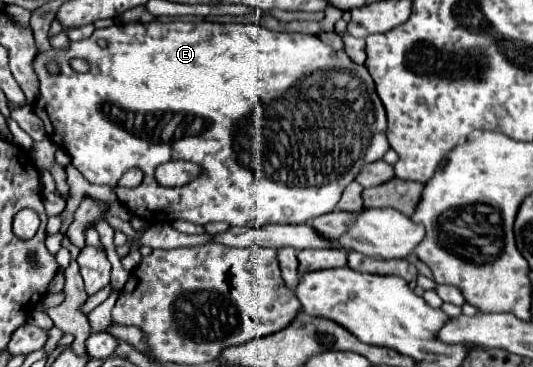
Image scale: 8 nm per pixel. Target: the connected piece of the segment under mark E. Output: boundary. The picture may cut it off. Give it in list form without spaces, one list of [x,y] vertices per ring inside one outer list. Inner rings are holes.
[[[130,22],[130,24],[114,24],[110,28],[102,28],[102,30],[94,30],[94,34],[86,40],[80,40],[80,42],[70,42],[70,48],[64,52],[64,50],[48,50],[40,56],[36,56],[34,60],[34,68],[36,68],[36,74],[38,74],[38,80],[40,80],[40,98],[38,102],[34,104],[34,112],[42,118],[44,122],[44,128],[50,136],[50,140],[54,140],[60,148],[66,148],[66,152],[70,154],[72,158],[72,164],[82,172],[82,176],[90,182],[90,184],[110,184],[110,186],[116,186],[116,180],[122,178],[122,174],[128,172],[128,168],[140,168],[144,172],[144,180],[140,186],[136,188],[126,188],[126,186],[120,186],[116,188],[116,194],[118,194],[118,200],[138,218],[142,220],[150,220],[150,218],[156,218],[156,220],[168,220],[168,222],[174,222],[174,220],[188,220],[192,224],[210,224],[210,222],[226,222],[230,226],[248,226],[248,228],[258,228],[258,226],[264,226],[264,224],[308,224],[312,222],[312,218],[318,218],[322,214],[328,214],[332,210],[336,210],[336,204],[344,192],[344,188],[356,178],[356,172],[360,172],[366,164],[370,162],[376,162],[380,160],[388,150],[390,150],[390,144],[388,144],[388,138],[386,138],[386,112],[384,112],[384,106],[376,94],[376,86],[372,82],[372,76],[368,74],[368,68],[364,64],[354,64],[348,54],[344,50],[332,50],[330,46],[326,46],[324,42],[320,42],[316,36],[310,36],[310,34],[288,34],[288,32],[272,32],[264,26],[258,26],[258,24],[214,24],[214,22]],[[98,40],[106,40],[108,46],[106,48],[100,48],[98,46]],[[70,58],[86,58],[90,62],[90,70],[86,74],[78,74],[70,68],[68,60]],[[48,62],[56,62],[60,66],[60,74],[52,74],[48,70]],[[168,160],[190,160],[190,162],[198,162],[202,168],[204,168],[204,174],[198,178],[198,182],[190,182],[190,184],[184,184],[184,186],[176,186],[176,188],[166,188],[162,184],[158,184],[158,180],[154,178],[154,170],[158,164],[164,164]]]

